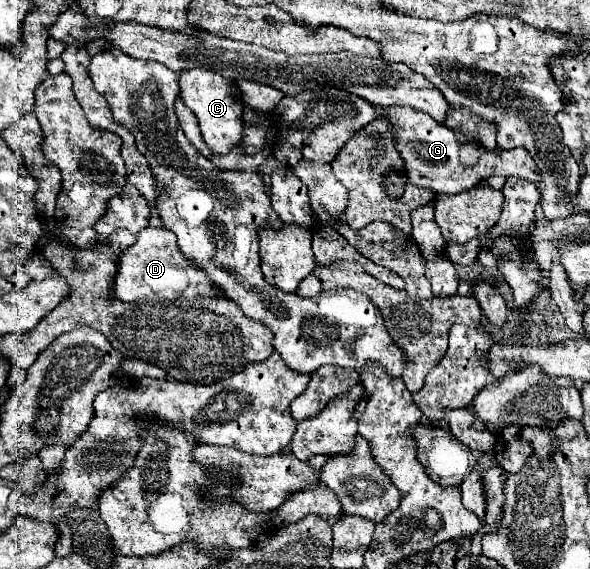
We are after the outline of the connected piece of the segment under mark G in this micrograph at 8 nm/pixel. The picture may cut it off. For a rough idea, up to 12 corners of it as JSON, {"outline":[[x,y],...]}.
{"outline":[[385,108],[413,184],[459,194],[491,176],[539,184],[525,148],[483,152],[413,108]]}

